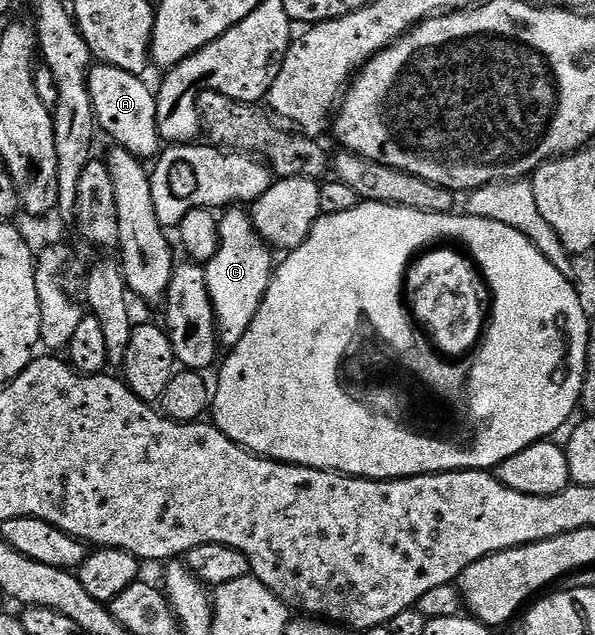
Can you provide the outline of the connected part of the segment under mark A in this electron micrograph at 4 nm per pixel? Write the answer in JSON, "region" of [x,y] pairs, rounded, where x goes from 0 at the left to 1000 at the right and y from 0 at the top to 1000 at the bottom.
{"region":[[[170,98],[153,106],[145,128],[155,154],[163,200],[170,206],[173,202],[192,219],[190,225],[197,231],[215,236],[240,255],[257,254],[276,227],[262,186],[266,153],[261,140],[250,139],[239,120],[224,120],[215,117],[215,110],[202,110],[195,104]]]}

